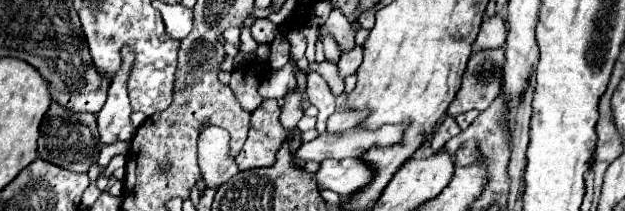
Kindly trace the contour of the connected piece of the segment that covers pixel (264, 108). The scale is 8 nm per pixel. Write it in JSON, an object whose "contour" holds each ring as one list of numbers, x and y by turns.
{"contour":[[264,99,262,105,252,113,250,117,250,133,248,133,248,139,242,147,242,151,236,155,236,165,246,171,246,169,256,169,256,167,272,167,272,163,276,161,276,153,280,149,280,145,284,141,290,143,290,151,296,159,296,151,298,147,302,145,302,137,292,137,294,133,284,129,282,123,280,123,280,107,274,99]]}

